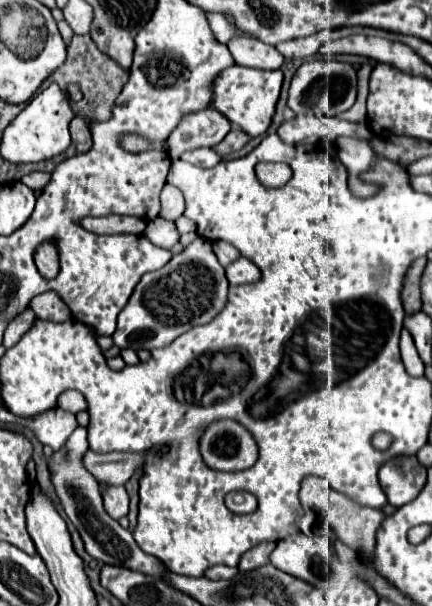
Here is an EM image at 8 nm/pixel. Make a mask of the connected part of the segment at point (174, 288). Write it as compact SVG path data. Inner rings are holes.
M195 238L181 254L175 254L161 270L147 272L135 286L127 306L117 318L113 342L119 348L163 348L193 326L207 324L227 302L227 278L211 250L211 242Z

